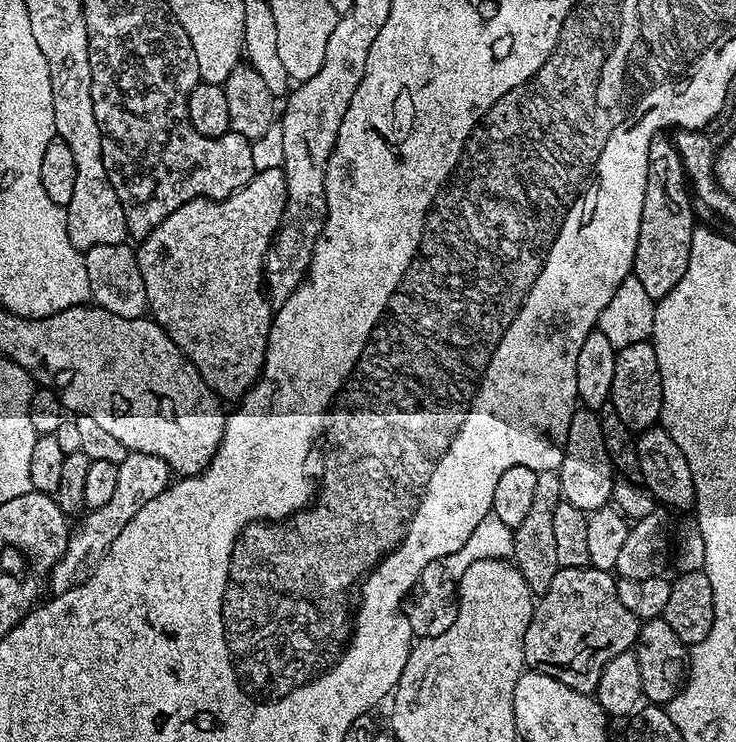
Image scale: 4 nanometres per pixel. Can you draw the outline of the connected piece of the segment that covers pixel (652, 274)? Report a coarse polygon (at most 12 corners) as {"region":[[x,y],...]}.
{"region":[[648,147],[632,275],[652,300],[682,282],[697,227],[683,160]]}

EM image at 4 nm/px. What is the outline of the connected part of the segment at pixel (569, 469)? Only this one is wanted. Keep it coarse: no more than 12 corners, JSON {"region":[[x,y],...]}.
{"region":[[577,407],[558,471],[563,499],[592,513],[614,469],[600,417]]}

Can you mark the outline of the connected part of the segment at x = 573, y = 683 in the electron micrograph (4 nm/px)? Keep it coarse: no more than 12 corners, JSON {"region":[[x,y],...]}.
{"region":[[562,568],[535,601],[524,663],[595,693],[642,621],[617,577]]}

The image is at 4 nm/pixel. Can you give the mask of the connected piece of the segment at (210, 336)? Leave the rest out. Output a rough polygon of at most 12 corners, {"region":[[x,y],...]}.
{"region":[[283,167],[136,248],[151,319],[224,402],[260,379]]}

